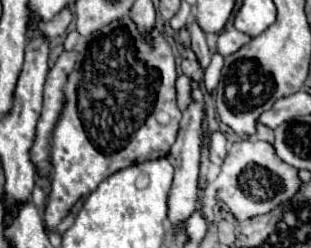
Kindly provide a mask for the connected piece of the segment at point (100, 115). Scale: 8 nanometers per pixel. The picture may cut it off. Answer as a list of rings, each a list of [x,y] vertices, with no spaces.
[[[129,16],[103,26],[87,40],[65,82],[65,102],[53,130],[51,194],[43,212],[47,232],[53,232],[77,200],[111,174],[169,154],[181,120],[175,104],[175,68],[173,50],[161,32],[151,30],[147,38]]]

